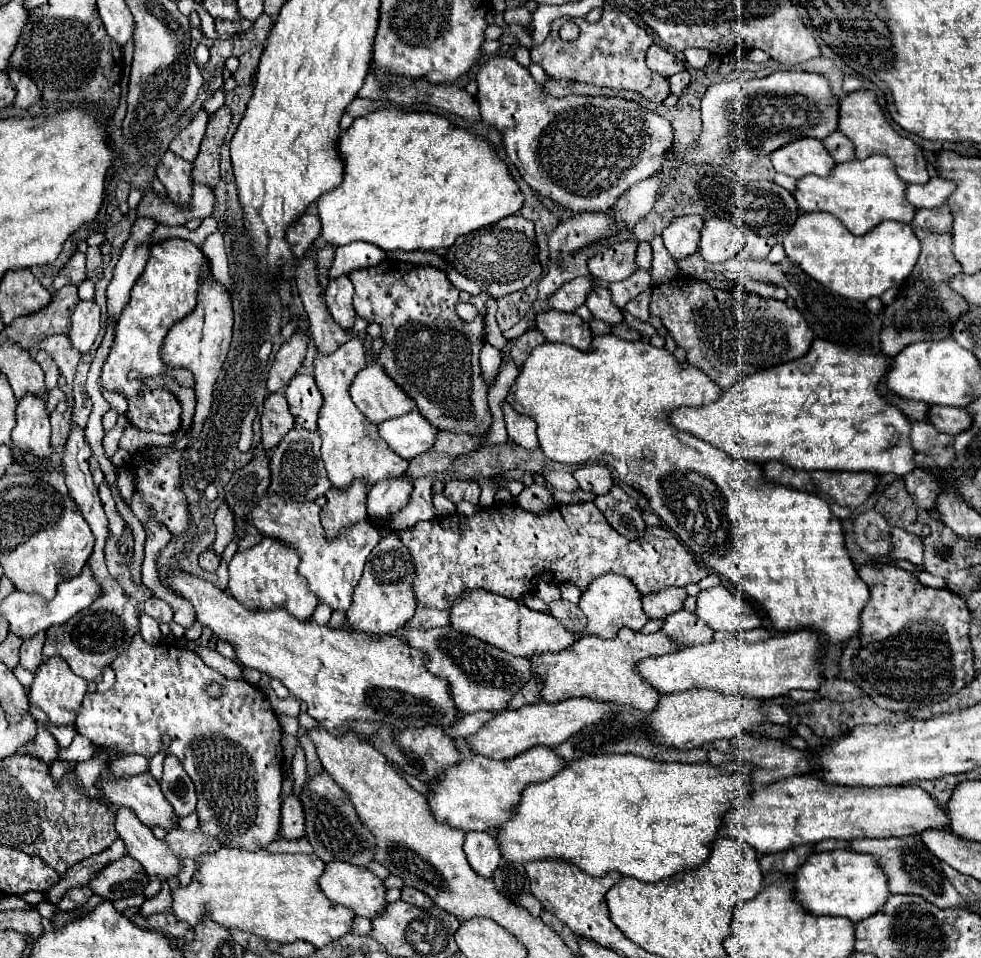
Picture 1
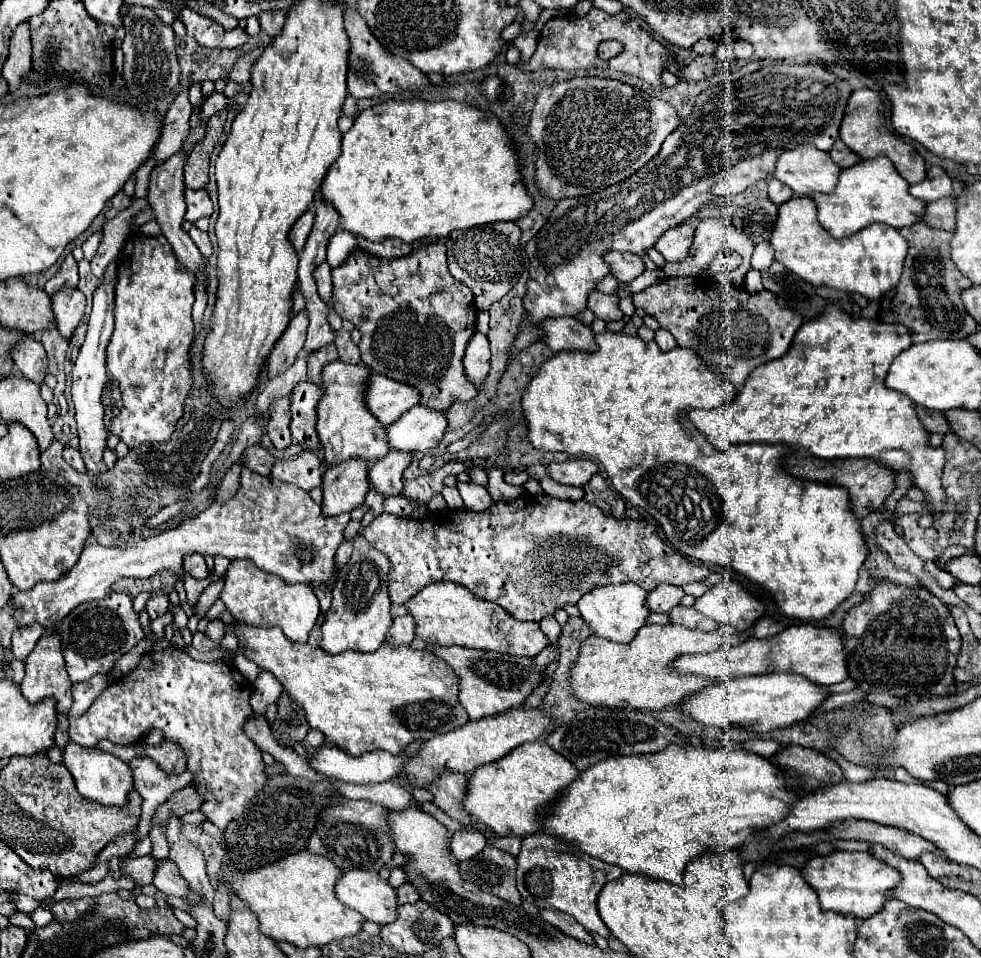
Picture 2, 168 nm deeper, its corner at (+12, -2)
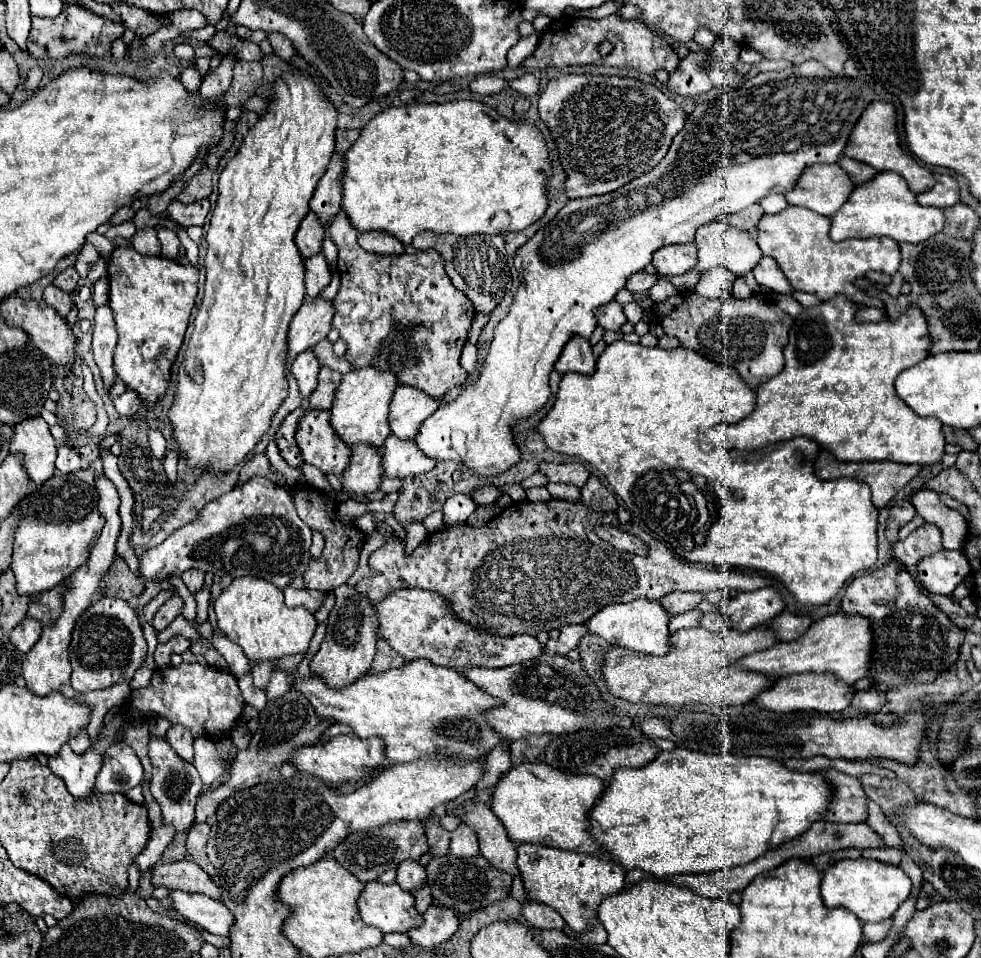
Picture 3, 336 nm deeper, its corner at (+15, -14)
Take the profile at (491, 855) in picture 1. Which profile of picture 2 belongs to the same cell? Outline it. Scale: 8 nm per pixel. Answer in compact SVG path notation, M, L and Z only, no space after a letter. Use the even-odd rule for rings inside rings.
M457 830L453 832L453 840L451 840L451 852L457 860L471 860L473 856L477 856L483 848L485 848L487 840L481 832L477 830Z

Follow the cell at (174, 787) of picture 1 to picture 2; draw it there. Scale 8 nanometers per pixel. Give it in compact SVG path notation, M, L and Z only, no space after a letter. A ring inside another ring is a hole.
M163 740L159 746L147 746L143 742L133 744L131 748L139 748L145 752L145 756L153 758L159 768L163 768L167 774L181 774L187 768L187 756L183 748L173 740Z

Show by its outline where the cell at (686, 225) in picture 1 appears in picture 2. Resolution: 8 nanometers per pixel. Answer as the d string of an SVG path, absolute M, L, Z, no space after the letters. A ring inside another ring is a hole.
M693 222L681 224L679 228L671 228L659 238L659 242L655 244L655 250L659 250L667 262L681 262L689 254L693 232L695 232Z

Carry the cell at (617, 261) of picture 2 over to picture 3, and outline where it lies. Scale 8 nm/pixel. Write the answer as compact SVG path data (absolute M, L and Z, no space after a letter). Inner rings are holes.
M642 270L642 272L632 274L632 276L626 280L626 288L628 288L632 294L642 294L642 292L648 292L656 280L658 280L656 274L648 274L648 272Z

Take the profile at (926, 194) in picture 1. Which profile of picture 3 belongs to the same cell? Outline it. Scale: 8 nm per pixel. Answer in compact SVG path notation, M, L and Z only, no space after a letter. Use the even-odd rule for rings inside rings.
M942 174L936 180L936 186L932 190L926 190L918 194L920 206L934 206L934 208L948 208L958 202L958 182L952 176Z

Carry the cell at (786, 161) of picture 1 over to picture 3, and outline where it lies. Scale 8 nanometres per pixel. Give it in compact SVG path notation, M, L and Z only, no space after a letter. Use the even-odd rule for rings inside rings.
M814 164L804 170L796 188L786 192L792 206L804 206L822 216L832 216L848 198L854 184L838 164Z

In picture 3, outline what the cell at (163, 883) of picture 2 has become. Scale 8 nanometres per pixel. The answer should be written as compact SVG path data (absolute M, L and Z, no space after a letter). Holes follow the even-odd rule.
M172 890L168 898L172 900L172 908L176 912L180 912L186 920L198 924L200 928L208 930L210 934L226 936L228 928L234 922L230 910L222 902L212 900L208 896Z

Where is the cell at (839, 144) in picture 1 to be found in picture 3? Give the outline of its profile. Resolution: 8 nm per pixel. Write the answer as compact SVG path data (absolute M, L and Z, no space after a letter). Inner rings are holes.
M840 156L838 162L840 162L840 168L850 176L850 180L852 180L854 184L868 182L868 180L876 174L876 170L872 170L868 164L862 164L862 162L852 160L852 158L848 158L848 156Z

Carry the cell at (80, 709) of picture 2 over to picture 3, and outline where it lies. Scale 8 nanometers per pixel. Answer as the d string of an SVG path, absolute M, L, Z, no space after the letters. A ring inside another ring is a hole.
M82 728L80 730L80 734L78 736L74 736L70 742L70 748L76 752L76 754L82 754L82 752L86 752L88 748L90 748L90 740L88 740L88 734L86 734L86 730Z

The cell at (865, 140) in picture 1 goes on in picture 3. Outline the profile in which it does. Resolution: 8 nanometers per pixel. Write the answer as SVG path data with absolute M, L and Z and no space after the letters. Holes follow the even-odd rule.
M874 100L872 104L868 104L868 108L862 112L860 120L856 122L856 126L852 128L852 134L850 134L850 140L848 140L848 146L844 150L844 154L848 158L856 158L868 166L872 166L874 170L892 170L892 172L898 172L910 186L910 190L914 194L922 194L926 190L930 190L934 186L934 176L924 168L920 166L910 152L902 150L900 142L898 142L898 136L896 136L896 110L892 104L888 102L882 102L882 100Z

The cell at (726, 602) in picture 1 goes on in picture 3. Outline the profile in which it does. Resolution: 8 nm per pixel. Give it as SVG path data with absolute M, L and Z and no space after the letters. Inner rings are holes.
M758 588L756 592L738 592L734 598L726 600L718 610L732 620L732 628L738 632L748 632L758 624L766 624L778 616L784 608L780 594L770 588Z

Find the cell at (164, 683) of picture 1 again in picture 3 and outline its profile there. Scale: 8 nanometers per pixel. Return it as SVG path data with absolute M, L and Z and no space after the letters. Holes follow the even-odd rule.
M194 664L170 666L166 670L158 670L152 678L152 684L146 688L138 688L130 696L128 704L128 720L150 720L154 716L166 718L170 724L186 726L194 738L204 736L222 736L228 734L244 710L244 698L236 684L236 678L220 668Z

